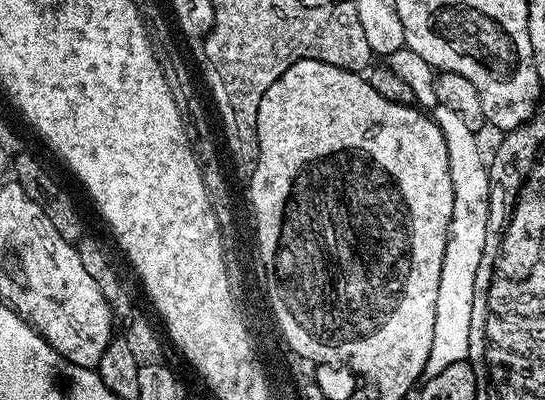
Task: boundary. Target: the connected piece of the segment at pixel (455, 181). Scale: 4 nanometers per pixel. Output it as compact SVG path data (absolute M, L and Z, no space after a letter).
M442 104L432 109L431 115L447 142L453 209L449 234L445 237L443 266L439 274L435 335L431 338L431 354L427 354L425 363L426 377L440 374L442 370L447 370L447 366L455 366L455 362L469 359L467 333L471 331L471 298L475 290L475 270L479 266L479 258L483 258L483 242L489 213L489 169L486 157L481 157L481 148L477 145L478 133L467 130L462 120Z

